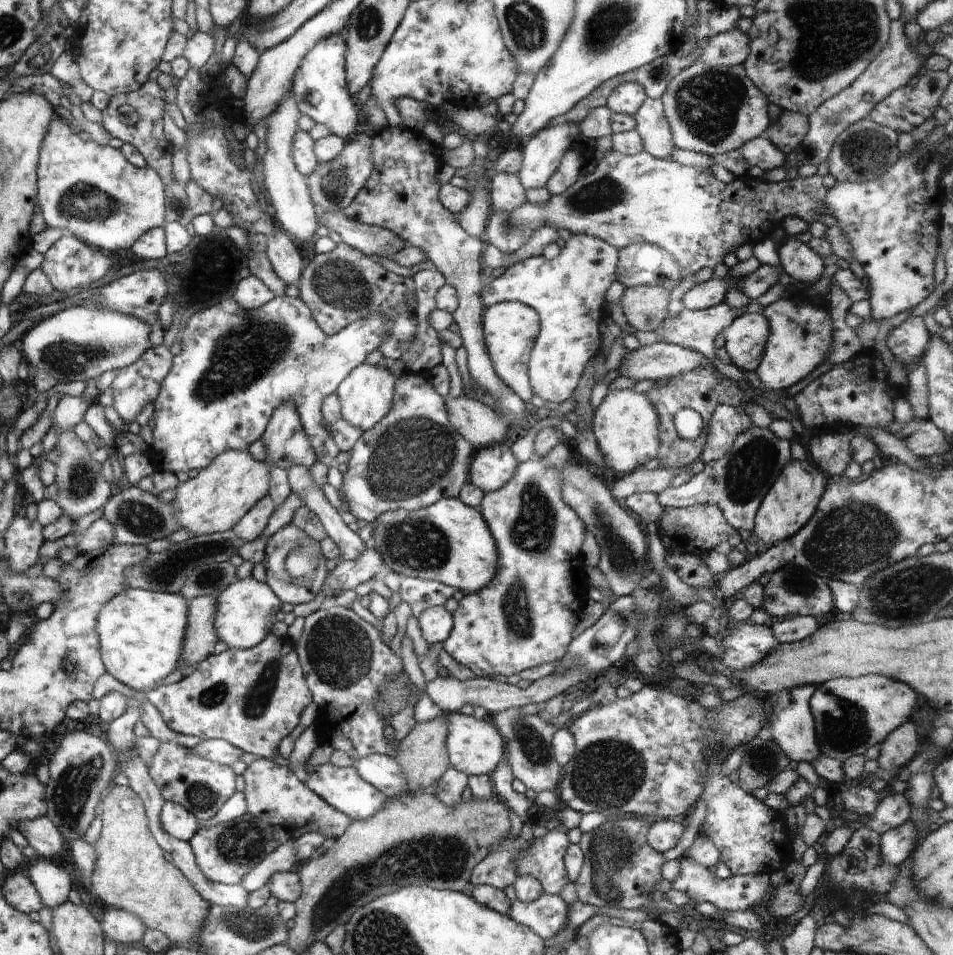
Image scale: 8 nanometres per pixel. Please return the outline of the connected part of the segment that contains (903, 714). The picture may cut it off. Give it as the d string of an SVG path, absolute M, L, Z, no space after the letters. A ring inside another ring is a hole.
M882 675L840 677L817 685L809 703L821 754L841 761L864 755L894 729L912 720L916 696L905 682Z

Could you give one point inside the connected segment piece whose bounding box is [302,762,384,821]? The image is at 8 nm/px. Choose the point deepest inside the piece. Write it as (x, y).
(342, 788)

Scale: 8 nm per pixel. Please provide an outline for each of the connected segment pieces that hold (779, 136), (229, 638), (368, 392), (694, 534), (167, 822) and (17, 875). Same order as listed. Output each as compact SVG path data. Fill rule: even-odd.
M782 111L779 119L769 126L768 140L785 155L801 144L809 129L809 120L803 114Z
M254 577L236 580L217 596L217 607L214 615L214 628L219 640L231 649L249 649L262 642L271 632L277 621L275 614L280 611L281 600L267 585L256 581Z
M385 359L375 365L368 364L365 361L359 364L340 382L335 392L341 404L343 419L364 431L380 422L392 408L397 378L390 373L388 361Z
M695 504L686 508L663 507L661 520L656 523L662 544L668 553L694 553L702 555L714 549L717 544L728 540L736 532L728 524L723 512L716 505Z
M172 801L164 803L159 814L159 821L169 835L186 842L189 842L200 827L194 814Z
M12 872L7 875L1 889L5 898L22 913L32 914L43 907L32 881L22 872Z

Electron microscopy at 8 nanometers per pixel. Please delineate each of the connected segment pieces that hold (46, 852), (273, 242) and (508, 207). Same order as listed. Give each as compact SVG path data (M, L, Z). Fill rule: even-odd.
M46 815L18 821L15 826L28 840L28 844L36 850L38 857L55 860L64 848L63 836Z
M272 218L272 223L276 226L279 227L279 229L282 231L281 233L274 233L273 235L266 235L267 239L268 239L268 256L271 262L271 265L273 266L274 272L280 277L280 280L283 280L287 286L290 284L294 284L295 286L298 286L298 282L299 282L299 278L301 277L302 274L302 255L300 254L300 249L298 247L298 245L294 242L294 240L292 240L287 234L286 232L284 233L284 230L282 230L282 228L280 228L280 226L278 226L278 222L276 222L276 220L274 220L274 218Z
M496 172L492 174L490 200L492 211L511 211L526 201L525 188L519 176L514 173Z

